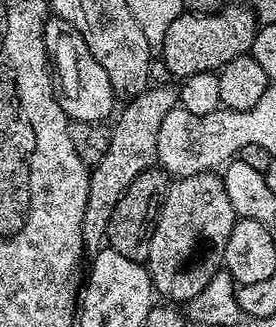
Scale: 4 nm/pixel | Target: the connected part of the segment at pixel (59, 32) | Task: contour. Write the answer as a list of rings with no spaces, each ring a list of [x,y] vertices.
[[[50,17],[42,30],[42,40],[46,42],[46,53],[56,76],[56,87],[60,92],[58,104],[64,109],[67,120],[93,123],[109,120],[115,114],[116,92],[104,65],[100,65],[100,61],[92,57],[92,49],[84,45],[84,37],[80,37],[80,33],[68,25],[68,21]]]

